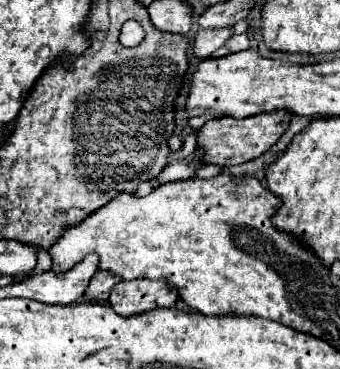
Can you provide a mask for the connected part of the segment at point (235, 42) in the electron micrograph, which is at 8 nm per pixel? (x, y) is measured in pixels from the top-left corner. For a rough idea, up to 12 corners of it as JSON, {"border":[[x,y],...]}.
{"border":[[246,33],[234,35],[214,57],[238,53],[250,49],[250,39]]}

